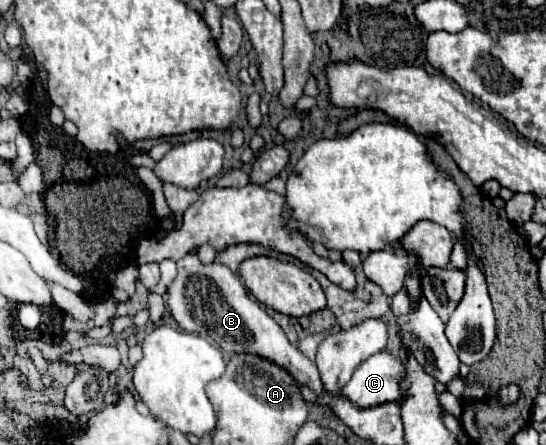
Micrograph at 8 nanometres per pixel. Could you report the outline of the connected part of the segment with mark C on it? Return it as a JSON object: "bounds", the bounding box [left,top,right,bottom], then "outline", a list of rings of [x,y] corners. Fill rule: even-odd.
{"bounds":[342,350,404,408],"outline":[[[382,350],[370,356],[364,364],[360,364],[352,380],[342,388],[342,396],[358,408],[398,402],[404,396],[398,384],[402,378],[402,360]]]}

